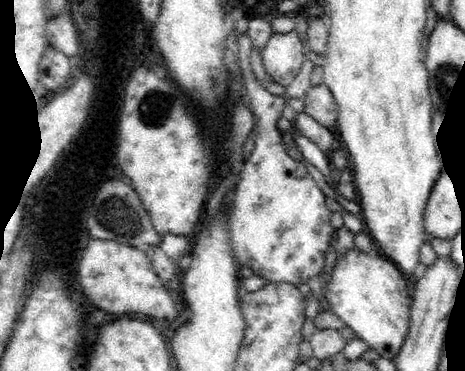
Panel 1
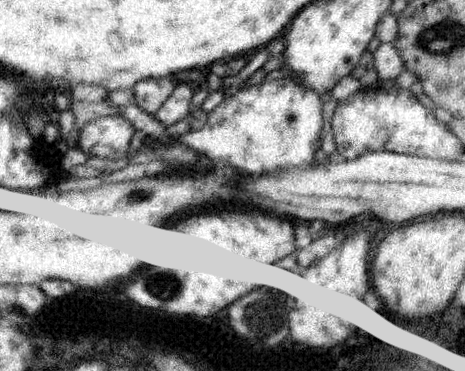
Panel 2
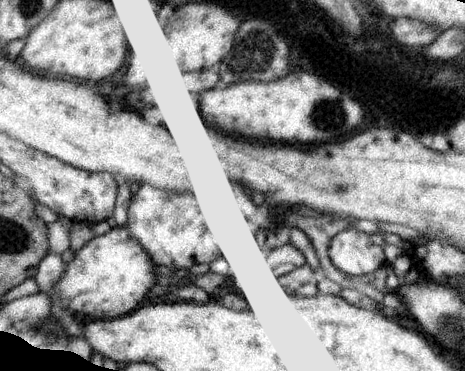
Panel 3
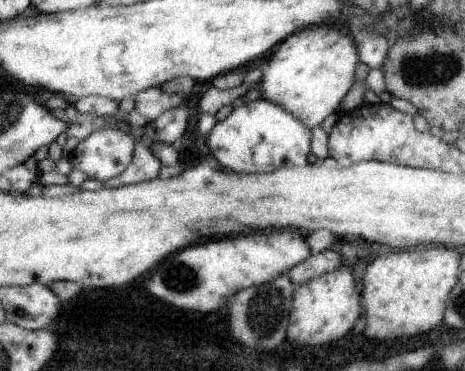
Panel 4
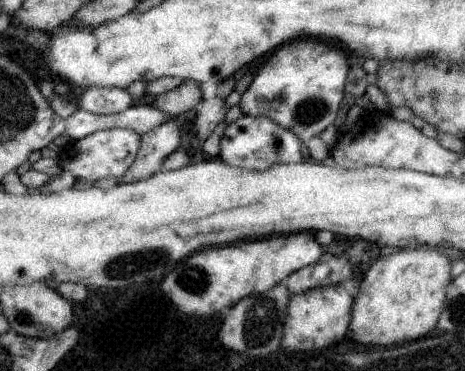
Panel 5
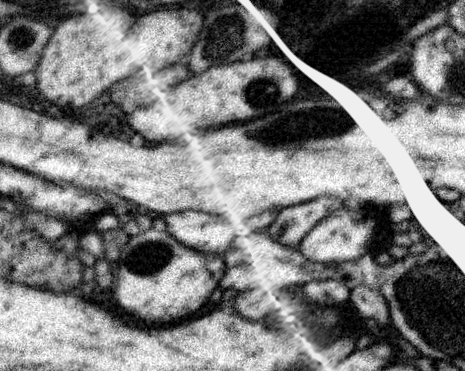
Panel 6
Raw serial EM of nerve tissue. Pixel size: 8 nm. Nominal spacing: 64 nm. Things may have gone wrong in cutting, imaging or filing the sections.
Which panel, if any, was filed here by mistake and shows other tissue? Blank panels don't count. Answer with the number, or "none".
none

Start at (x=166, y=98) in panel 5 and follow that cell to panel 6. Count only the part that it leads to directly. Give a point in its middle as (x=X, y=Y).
(x=257, y=303)

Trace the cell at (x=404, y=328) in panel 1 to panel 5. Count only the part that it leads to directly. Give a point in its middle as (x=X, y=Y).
(x=301, y=88)

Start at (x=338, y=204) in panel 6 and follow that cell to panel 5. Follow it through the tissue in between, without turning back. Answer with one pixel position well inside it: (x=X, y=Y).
(x=158, y=144)

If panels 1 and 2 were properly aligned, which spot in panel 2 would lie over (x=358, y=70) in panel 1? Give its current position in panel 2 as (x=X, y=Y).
(x=114, y=51)

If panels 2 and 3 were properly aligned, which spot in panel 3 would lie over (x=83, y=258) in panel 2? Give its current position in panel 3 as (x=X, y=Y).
(x=399, y=169)

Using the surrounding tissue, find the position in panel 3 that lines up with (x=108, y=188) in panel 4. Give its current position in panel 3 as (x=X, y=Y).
(x=359, y=219)

